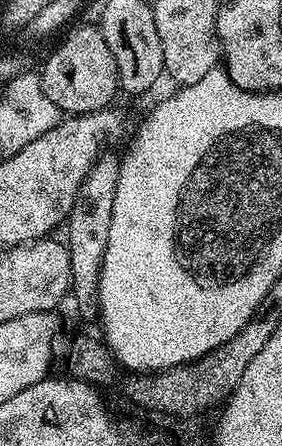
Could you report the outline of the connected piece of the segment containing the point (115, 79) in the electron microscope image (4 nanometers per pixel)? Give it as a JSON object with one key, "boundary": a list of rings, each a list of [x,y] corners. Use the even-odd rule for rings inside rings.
{"boundary":[[[84,22],[79,26],[66,33],[68,36],[48,54],[39,72],[39,85],[43,87],[45,98],[49,98],[49,102],[53,102],[53,106],[57,106],[63,114],[100,112],[120,91],[117,62],[102,36],[101,28]]]}

